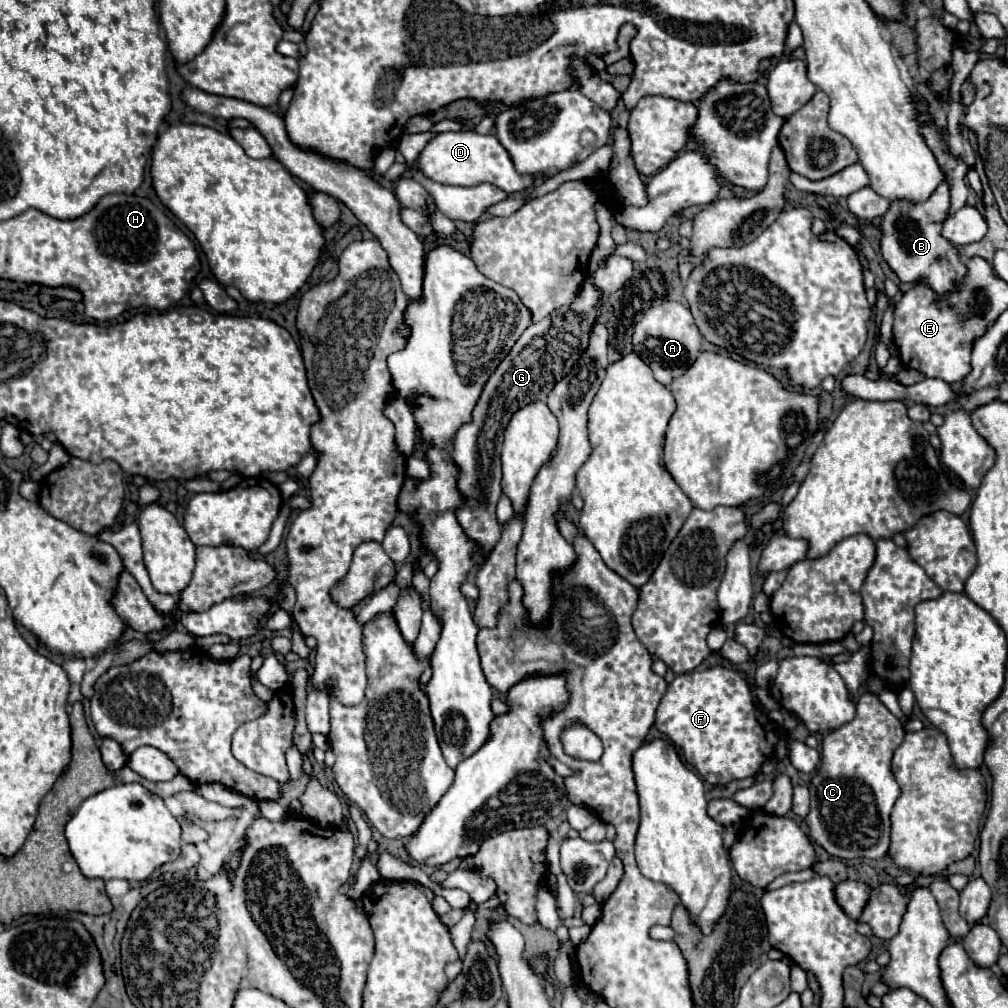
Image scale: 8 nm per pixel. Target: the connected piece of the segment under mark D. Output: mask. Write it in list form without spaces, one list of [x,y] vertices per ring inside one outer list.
[[[460,130],[460,132],[442,132],[436,138],[432,138],[424,150],[418,156],[418,170],[438,182],[438,184],[450,184],[450,186],[476,186],[480,182],[490,182],[504,192],[516,194],[534,184],[534,176],[520,176],[508,156],[508,152],[502,148],[498,138],[494,134],[476,134],[474,130]]]

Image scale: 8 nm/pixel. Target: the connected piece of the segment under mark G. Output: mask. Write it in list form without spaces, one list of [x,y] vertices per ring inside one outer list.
[[[612,256],[606,262],[606,266],[594,274],[594,280],[586,278],[584,286],[580,286],[576,300],[570,306],[562,306],[550,316],[546,316],[544,320],[530,324],[522,332],[520,340],[512,346],[508,356],[494,370],[494,374],[488,378],[482,390],[482,396],[472,412],[472,424],[466,424],[456,432],[452,458],[460,468],[458,488],[468,498],[468,502],[460,506],[456,516],[464,532],[472,540],[476,540],[486,550],[486,554],[500,540],[500,532],[502,532],[500,524],[496,522],[494,510],[496,510],[498,498],[502,496],[500,452],[504,442],[504,430],[510,418],[522,406],[528,406],[530,402],[546,400],[554,384],[572,370],[580,354],[586,350],[590,328],[594,320],[598,318],[598,312],[594,308],[596,302],[600,300],[602,294],[610,294],[618,290],[630,276],[632,276],[632,260],[626,256]]]

